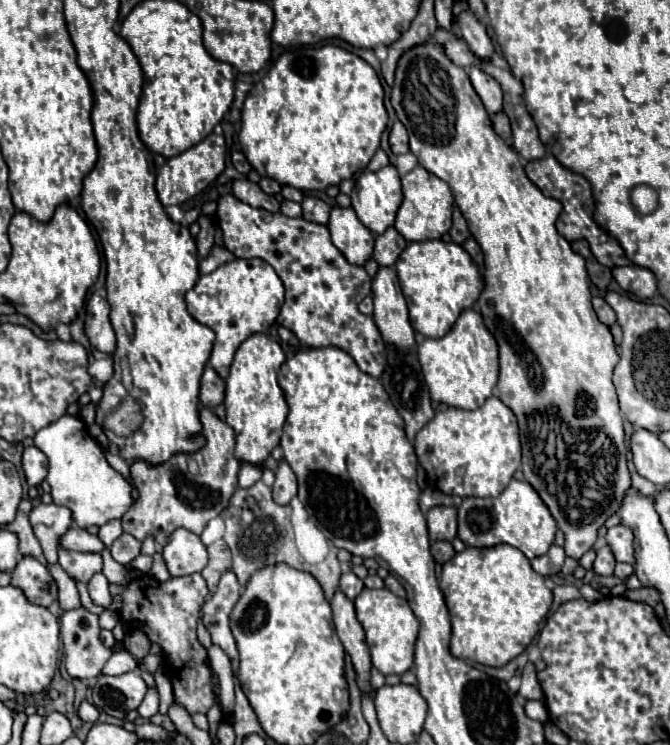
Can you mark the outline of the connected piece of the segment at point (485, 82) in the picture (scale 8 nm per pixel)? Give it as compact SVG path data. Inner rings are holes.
M470 67L468 77L470 77L476 93L480 95L484 107L488 109L488 113L490 115L498 113L502 109L502 89L500 89L500 85L490 75L480 71L478 67Z

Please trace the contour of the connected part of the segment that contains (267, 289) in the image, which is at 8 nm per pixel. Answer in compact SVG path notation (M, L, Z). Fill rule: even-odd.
M236 259L220 265L216 271L202 275L198 283L186 293L188 313L202 325L216 333L210 355L210 365L226 379L236 349L254 333L268 331L284 303L284 285L276 271L262 259Z

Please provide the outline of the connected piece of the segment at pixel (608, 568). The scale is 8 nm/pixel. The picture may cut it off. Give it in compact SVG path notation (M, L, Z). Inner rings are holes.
M608 545L600 547L598 555L596 555L596 561L594 561L594 571L598 575L612 575L614 573L614 565L616 565L616 559L612 555L612 549Z

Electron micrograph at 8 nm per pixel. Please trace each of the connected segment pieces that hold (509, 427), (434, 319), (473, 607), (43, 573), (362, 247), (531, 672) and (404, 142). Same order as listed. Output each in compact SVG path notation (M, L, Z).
M488 397L486 403L474 411L448 407L434 415L434 419L416 435L416 455L426 469L428 479L442 493L458 495L458 497L496 497L510 483L514 471L520 467L520 439L518 439L518 423L516 415L510 407L506 407L498 397Z
M440 239L410 243L396 261L396 273L408 303L410 323L424 337L446 335L448 327L456 323L456 315L470 309L484 289L484 281L472 257L460 245Z
M496 545L484 549L466 547L462 553L456 553L442 567L440 589L444 593L452 621L450 653L458 659L472 659L488 667L504 667L508 661L518 657L538 633L540 621L546 617L552 605L552 591L546 587L544 577L538 575L526 555L522 551L516 551L512 545Z
M22 557L20 559L20 563L16 565L16 569L12 573L12 585L22 589L26 599L32 605L48 607L58 595L56 583L50 577L48 569L32 557Z
M334 207L330 213L328 229L332 235L332 243L352 265L364 267L364 263L372 259L374 235L358 221L352 207Z
M528 663L524 667L524 673L522 673L522 685L520 685L520 691L518 691L524 699L536 699L536 701L542 701L542 689L538 685L538 679L536 679L536 669L532 663Z
M394 121L394 127L390 131L390 147L392 147L394 155L410 151L408 149L408 131L400 121Z

